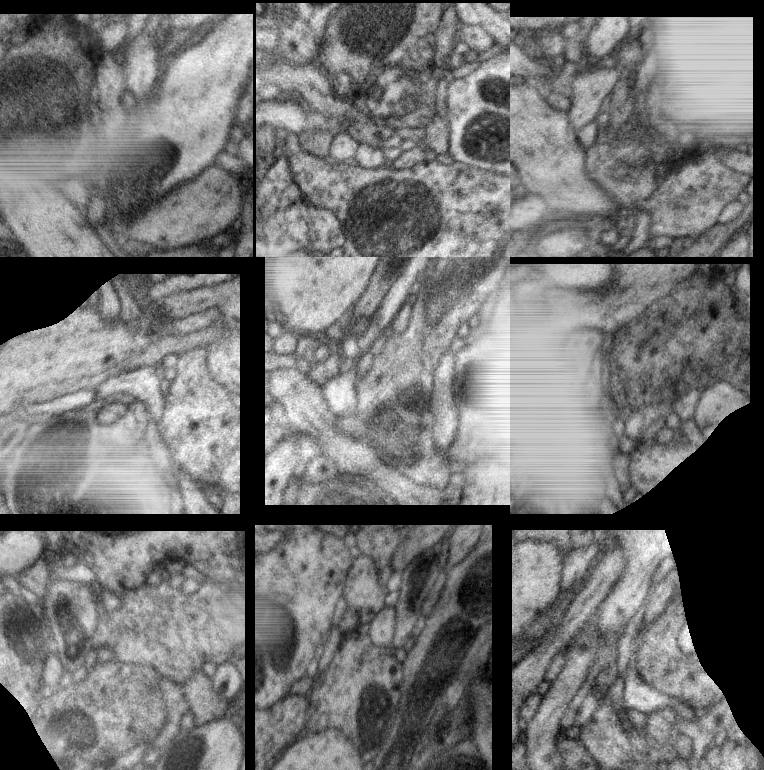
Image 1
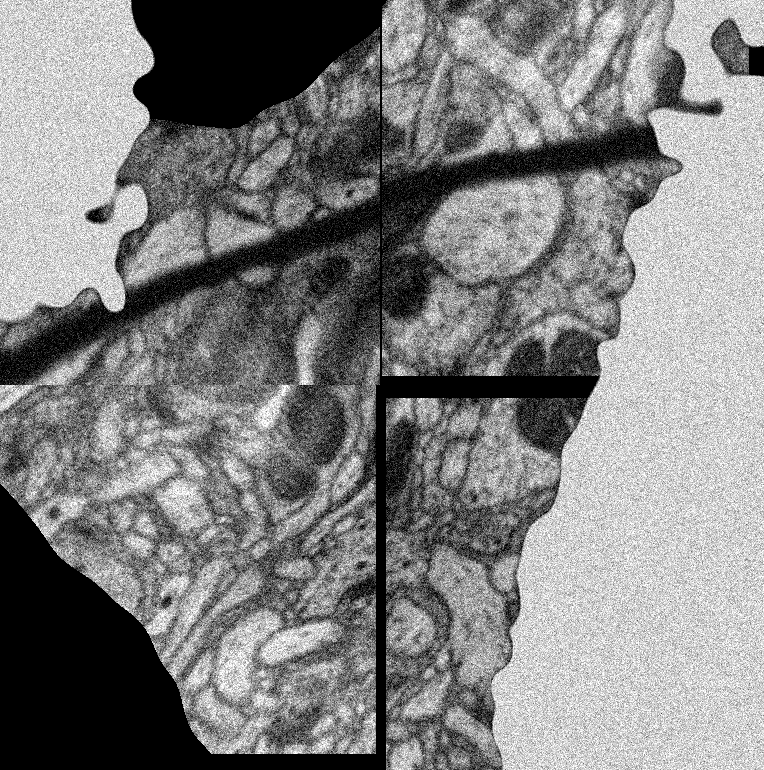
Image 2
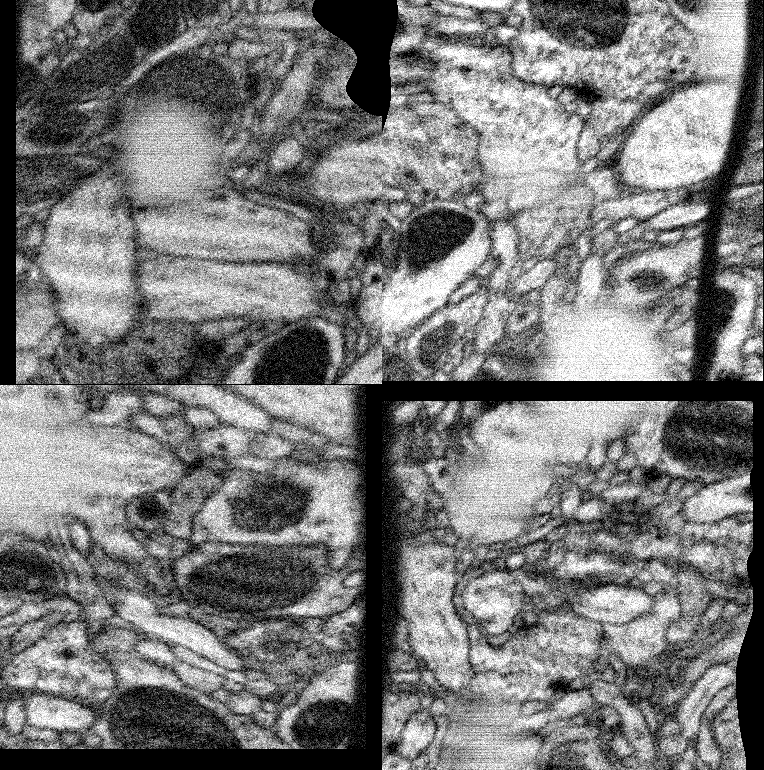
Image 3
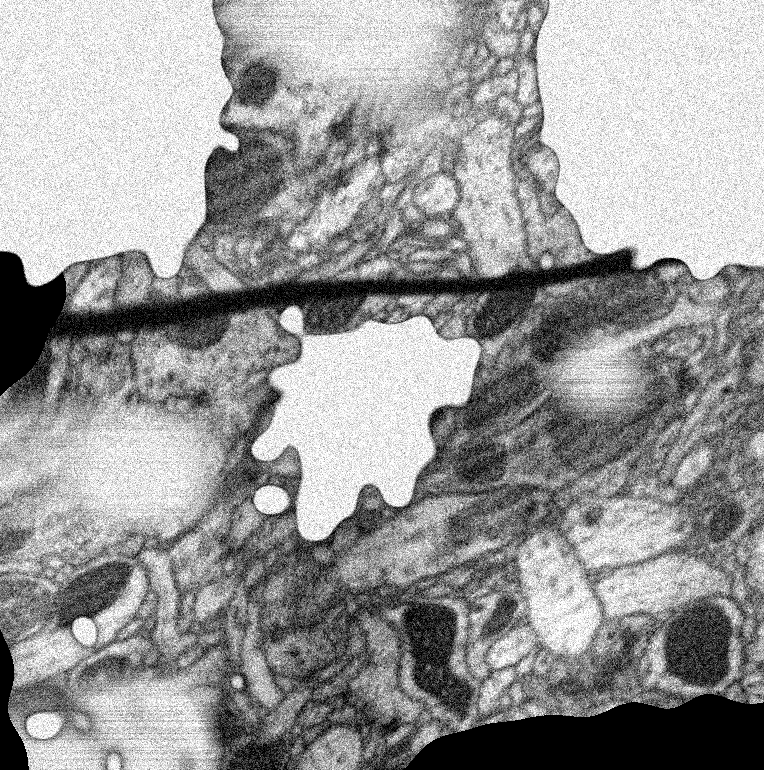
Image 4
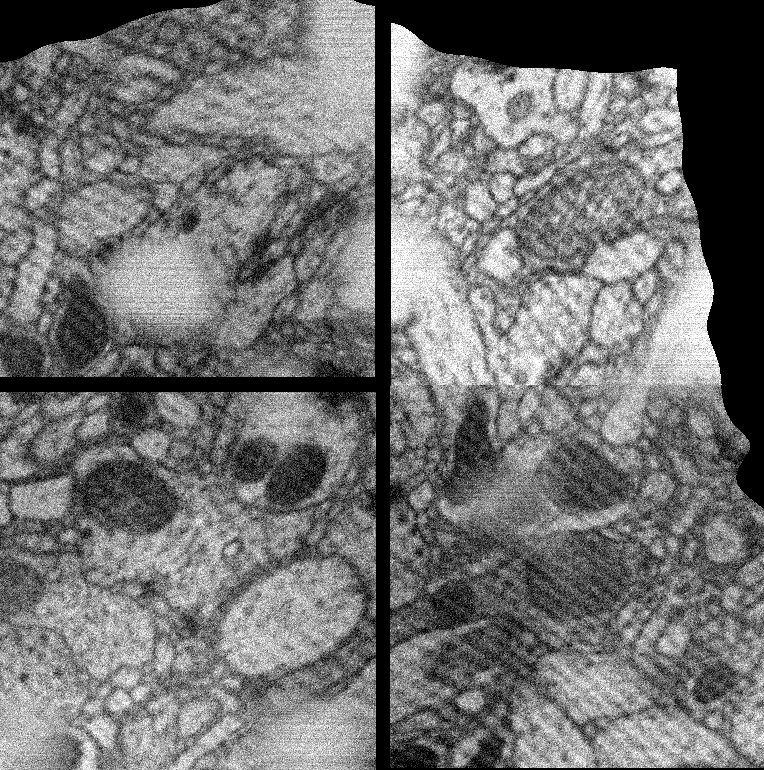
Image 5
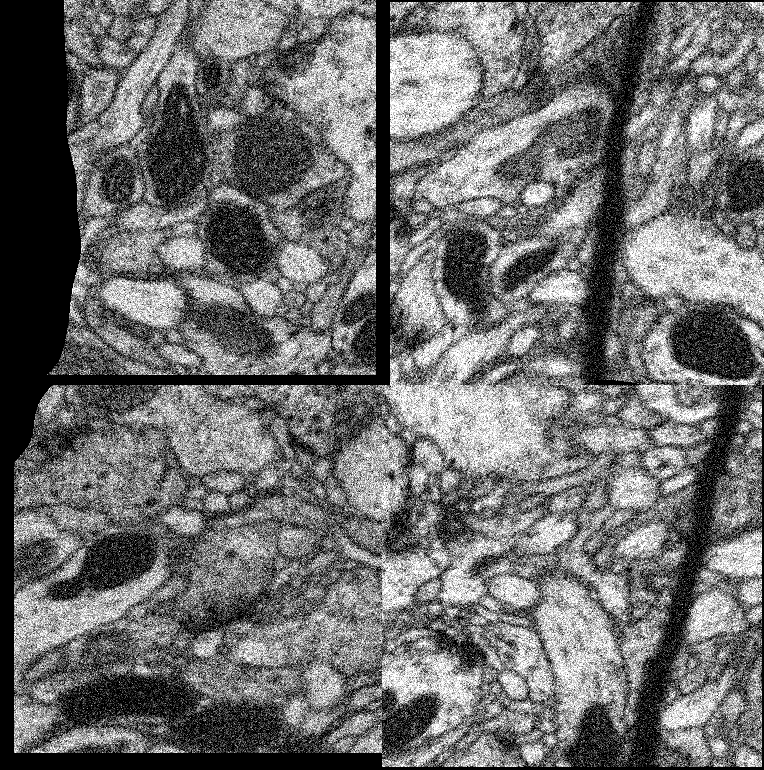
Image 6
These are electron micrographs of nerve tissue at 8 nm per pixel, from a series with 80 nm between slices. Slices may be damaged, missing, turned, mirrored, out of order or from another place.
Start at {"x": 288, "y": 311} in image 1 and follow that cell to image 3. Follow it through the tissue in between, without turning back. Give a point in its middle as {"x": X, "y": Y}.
{"x": 699, "y": 132}

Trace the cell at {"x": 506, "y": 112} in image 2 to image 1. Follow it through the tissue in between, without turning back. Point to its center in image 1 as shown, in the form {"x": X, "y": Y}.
{"x": 340, "y": 393}

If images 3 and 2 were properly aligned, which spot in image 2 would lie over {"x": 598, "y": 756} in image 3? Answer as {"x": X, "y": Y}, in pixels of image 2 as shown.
{"x": 263, "y": 508}

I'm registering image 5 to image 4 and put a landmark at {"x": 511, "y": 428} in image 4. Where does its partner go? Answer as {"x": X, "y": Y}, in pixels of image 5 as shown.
{"x": 481, "y": 574}

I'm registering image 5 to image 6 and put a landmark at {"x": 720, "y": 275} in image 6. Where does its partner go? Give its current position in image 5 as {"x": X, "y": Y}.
{"x": 689, "y": 748}

